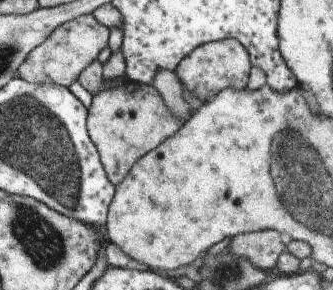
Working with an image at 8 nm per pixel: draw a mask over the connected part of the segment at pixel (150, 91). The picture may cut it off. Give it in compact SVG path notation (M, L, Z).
M123 81L118 86L103 88L93 95L88 109L86 128L100 155L101 163L112 184L120 184L137 160L153 151L184 124L169 113L161 94L153 85Z

